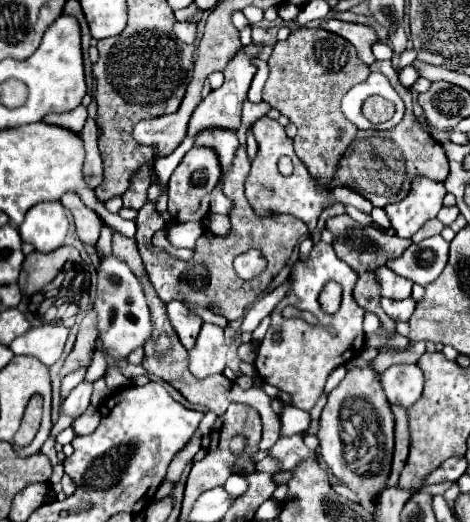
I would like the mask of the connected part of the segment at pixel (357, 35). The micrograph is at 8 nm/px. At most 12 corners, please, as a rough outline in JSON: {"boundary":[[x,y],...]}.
{"boundary":[[322,19],[320,27],[348,39],[358,57],[372,65],[372,43],[378,33],[370,25]]}

